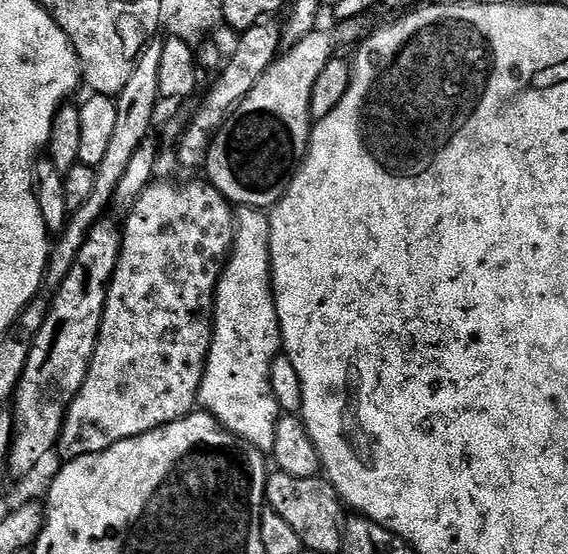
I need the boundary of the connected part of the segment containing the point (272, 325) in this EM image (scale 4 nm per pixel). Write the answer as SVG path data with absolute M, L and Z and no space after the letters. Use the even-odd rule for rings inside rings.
M243 208L236 217L232 256L216 293L214 342L200 401L223 429L263 451L273 446L280 422L278 401L270 394L270 364L281 345L270 268L270 219L265 212Z

